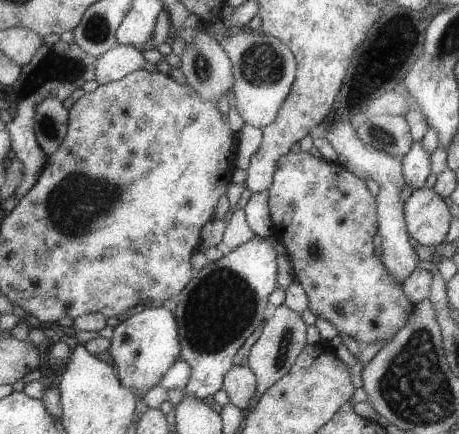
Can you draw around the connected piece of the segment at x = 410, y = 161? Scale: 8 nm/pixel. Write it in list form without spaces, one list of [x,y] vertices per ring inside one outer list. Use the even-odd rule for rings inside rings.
[[[413,142],[403,157],[401,157],[401,178],[405,186],[417,188],[424,184],[427,176],[430,175],[430,155],[421,148],[421,142]]]

